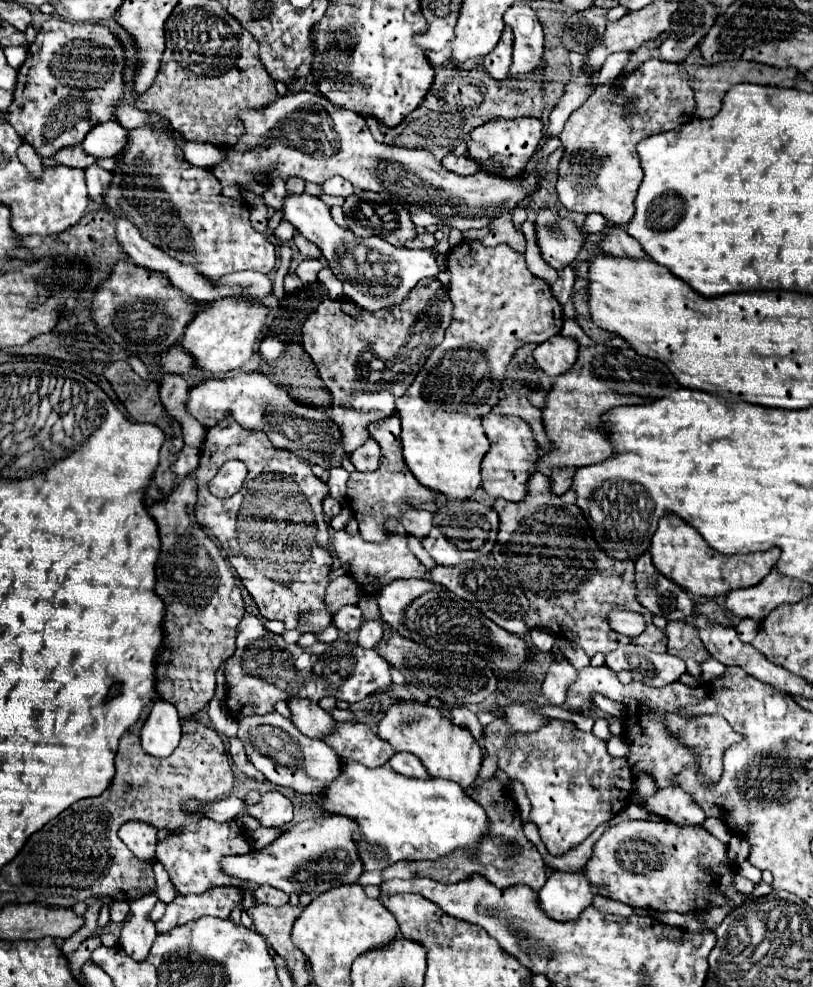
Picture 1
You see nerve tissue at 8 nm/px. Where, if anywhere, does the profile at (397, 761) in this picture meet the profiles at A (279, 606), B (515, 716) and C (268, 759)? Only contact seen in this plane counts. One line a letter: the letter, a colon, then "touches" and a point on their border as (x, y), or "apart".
A: apart
B: apart
C: apart

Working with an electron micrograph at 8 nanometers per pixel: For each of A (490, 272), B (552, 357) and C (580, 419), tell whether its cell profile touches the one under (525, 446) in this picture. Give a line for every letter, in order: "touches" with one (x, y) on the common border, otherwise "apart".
A: touches (486, 452)
B: apart
C: touches (538, 460)

